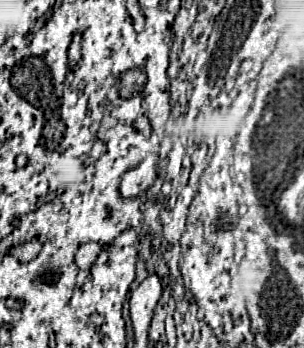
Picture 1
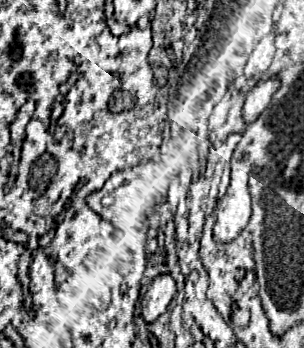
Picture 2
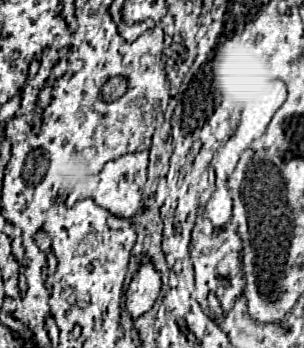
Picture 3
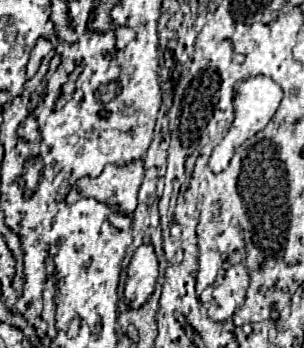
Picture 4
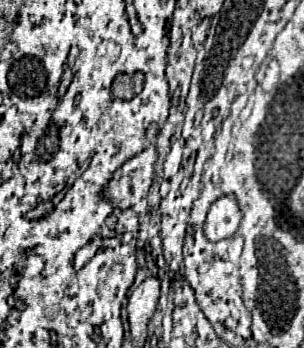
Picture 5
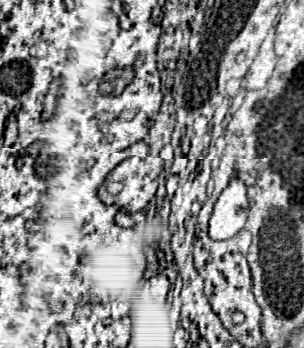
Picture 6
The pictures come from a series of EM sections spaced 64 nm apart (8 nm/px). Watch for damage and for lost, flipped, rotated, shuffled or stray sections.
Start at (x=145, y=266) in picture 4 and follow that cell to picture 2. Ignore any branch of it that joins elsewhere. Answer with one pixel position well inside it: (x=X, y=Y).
(x=158, y=300)

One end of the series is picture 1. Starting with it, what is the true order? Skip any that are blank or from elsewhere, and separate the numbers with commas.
1, 5, 6, 2, 3, 4

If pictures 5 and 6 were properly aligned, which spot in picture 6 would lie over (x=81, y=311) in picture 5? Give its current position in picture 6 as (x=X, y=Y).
(x=90, y=307)

